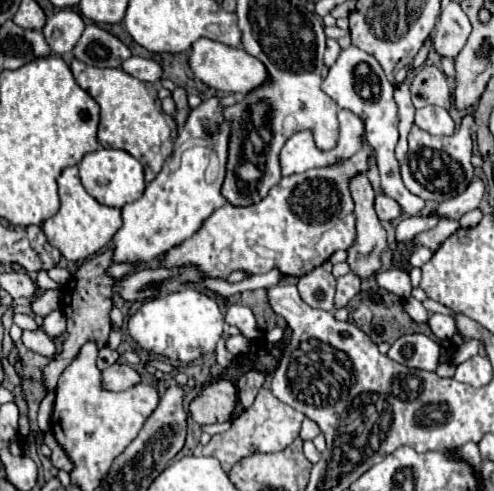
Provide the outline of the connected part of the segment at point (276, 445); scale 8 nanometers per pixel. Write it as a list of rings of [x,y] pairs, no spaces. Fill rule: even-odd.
[[[261,389],[255,397],[255,403],[245,409],[237,419],[233,419],[231,429],[219,435],[213,435],[211,441],[207,445],[197,445],[195,447],[195,455],[213,455],[219,459],[223,471],[229,471],[239,459],[253,455],[253,453],[275,453],[285,449],[287,445],[291,445],[301,429],[301,421],[303,421],[303,413],[295,411],[293,407],[289,407],[287,403],[279,401],[269,389]]]

